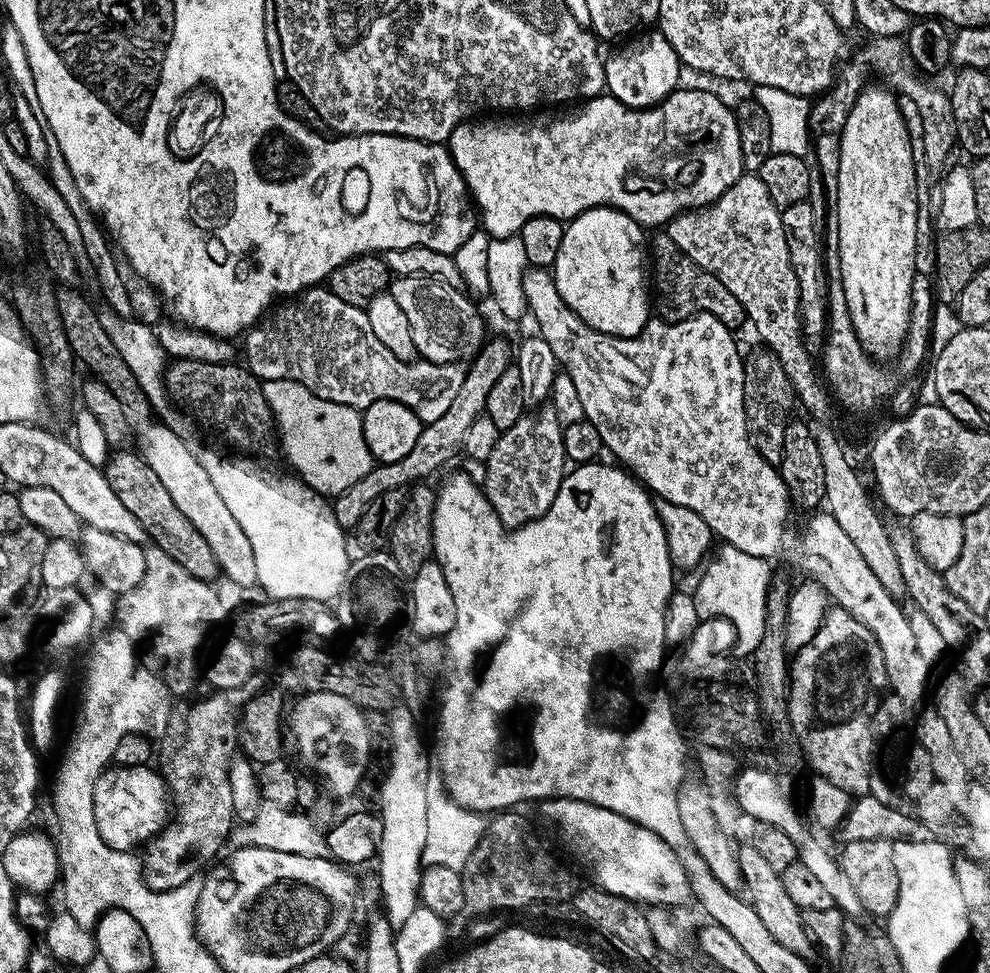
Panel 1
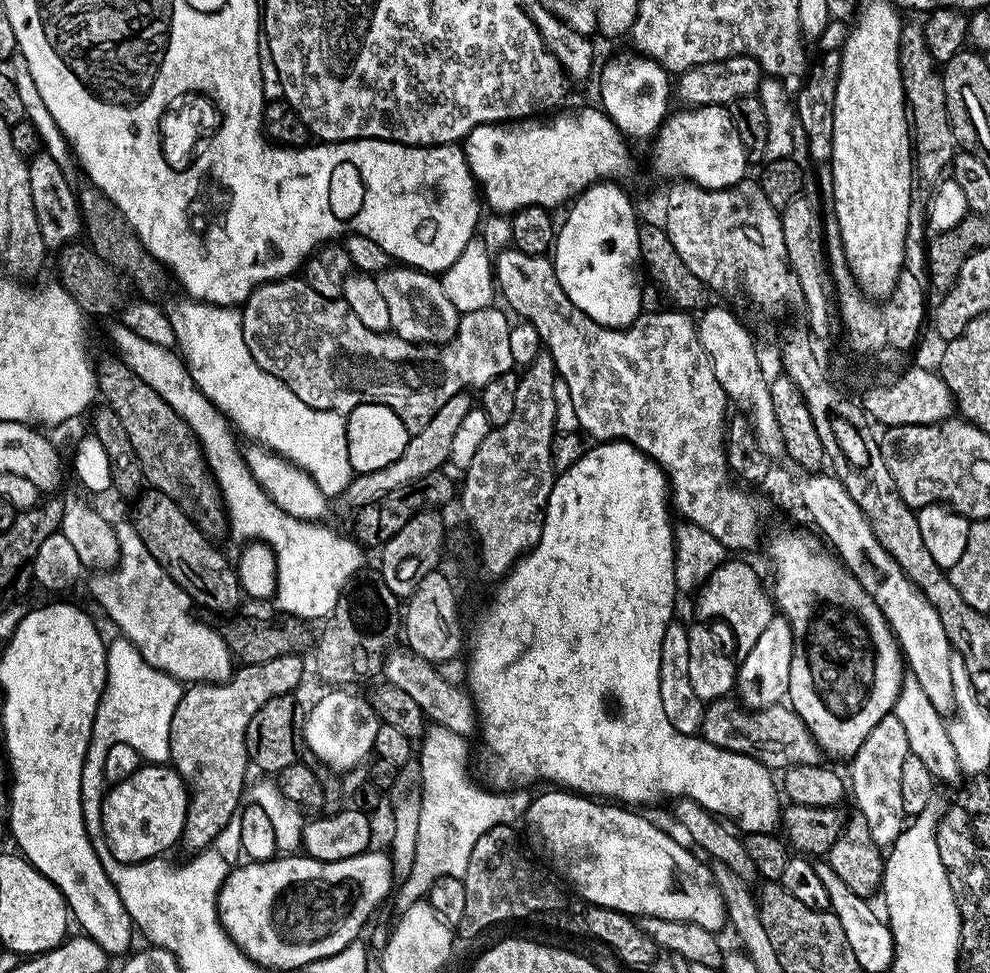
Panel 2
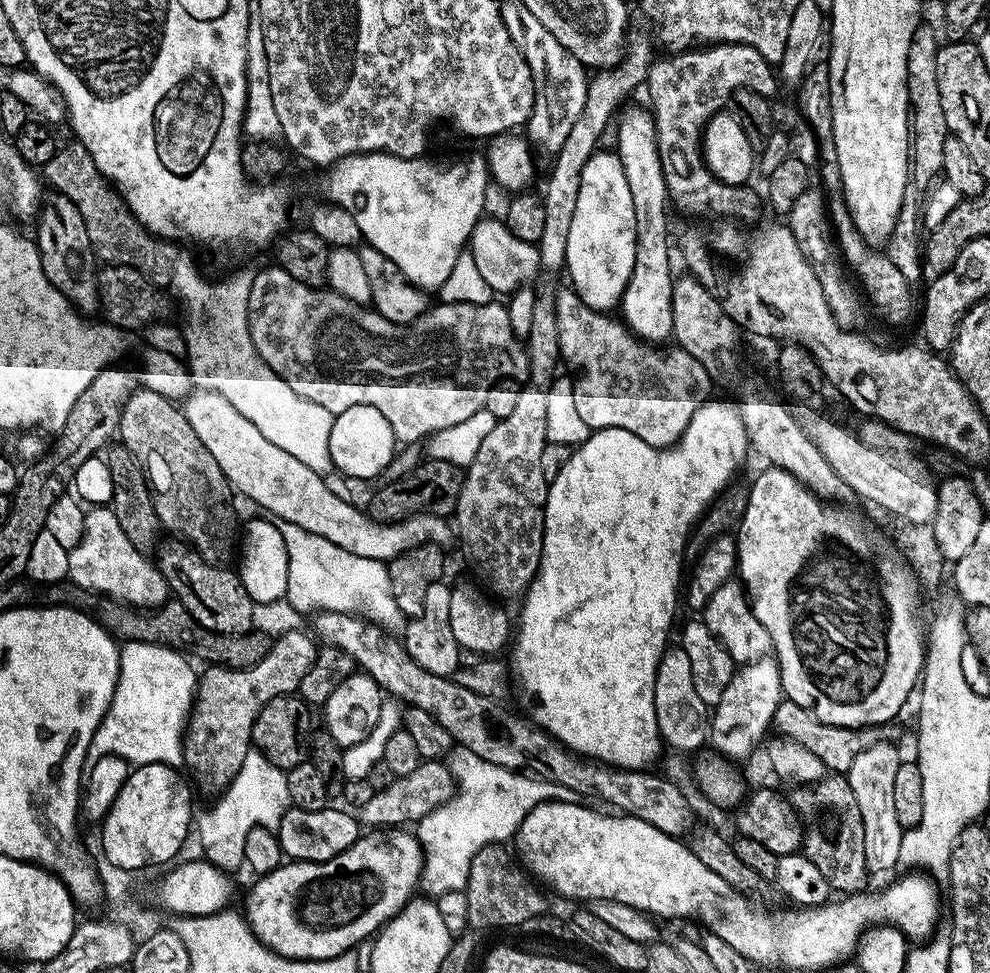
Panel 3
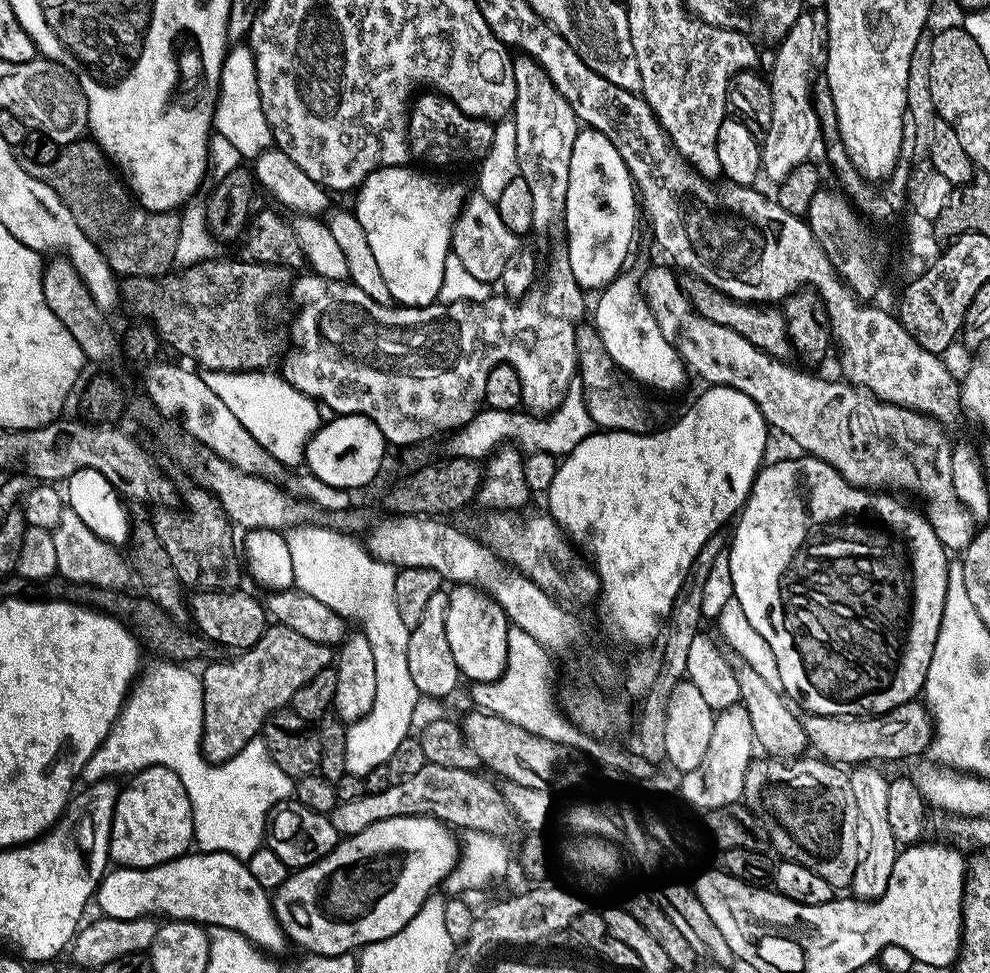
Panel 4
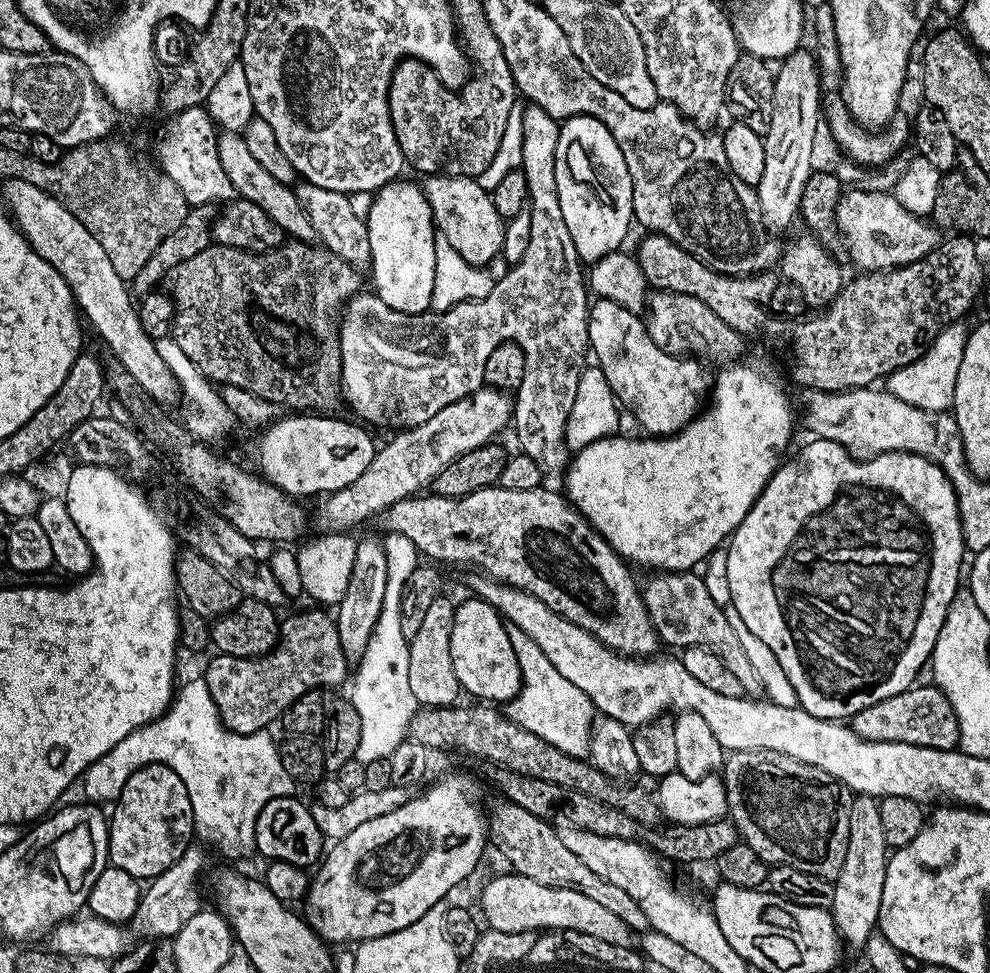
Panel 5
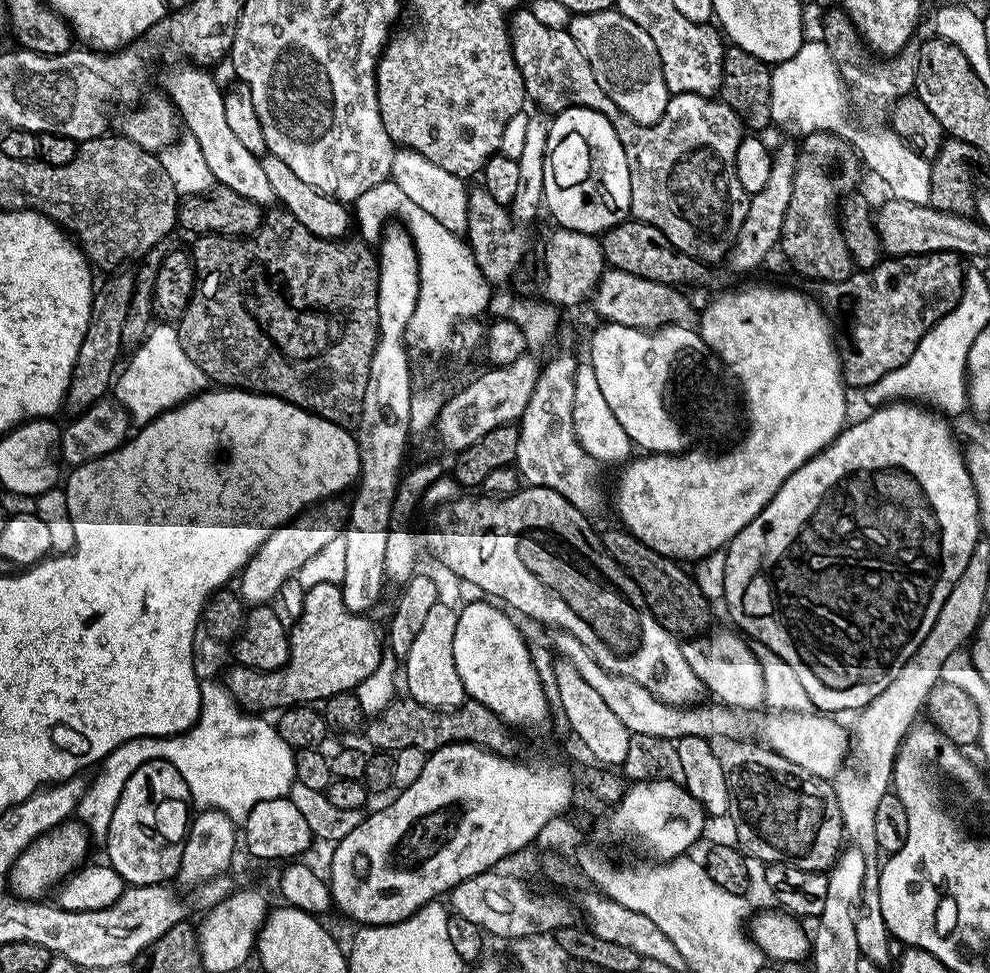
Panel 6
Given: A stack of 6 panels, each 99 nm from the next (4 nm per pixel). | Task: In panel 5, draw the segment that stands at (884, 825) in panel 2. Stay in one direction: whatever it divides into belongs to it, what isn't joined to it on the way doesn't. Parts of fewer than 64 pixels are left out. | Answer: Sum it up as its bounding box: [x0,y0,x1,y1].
[830,795,890,942]

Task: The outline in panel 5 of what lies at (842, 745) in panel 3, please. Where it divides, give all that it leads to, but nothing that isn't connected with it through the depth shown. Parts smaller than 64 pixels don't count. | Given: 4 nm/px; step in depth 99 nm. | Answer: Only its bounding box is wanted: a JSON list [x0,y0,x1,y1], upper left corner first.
[850,683,960,751]

